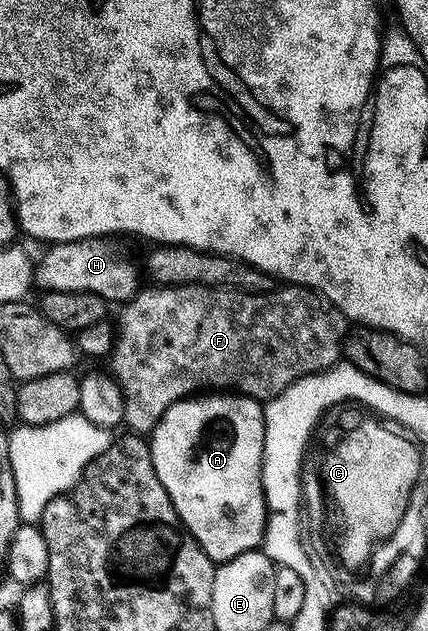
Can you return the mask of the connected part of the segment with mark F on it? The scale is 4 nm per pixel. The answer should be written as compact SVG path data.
M285 283L270 293L250 293L243 289L212 285L149 288L153 289L142 288L130 301L120 306L121 314L115 318L116 341L107 357L111 376L125 396L125 416L128 424L137 428L134 430L152 430L175 402L184 401L202 391L232 391L237 395L256 397L262 403L267 402L293 381L309 373L321 373L342 360L343 333L333 322L334 314L314 290L304 285Z

